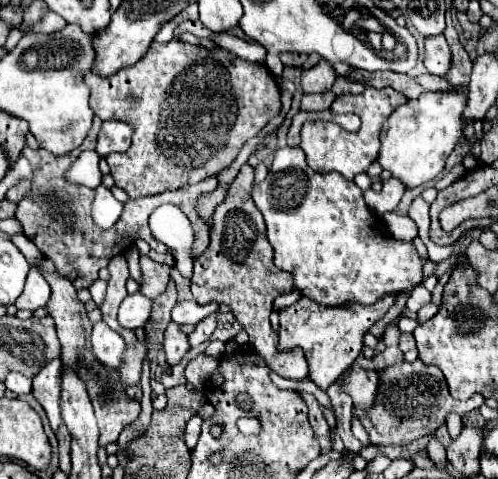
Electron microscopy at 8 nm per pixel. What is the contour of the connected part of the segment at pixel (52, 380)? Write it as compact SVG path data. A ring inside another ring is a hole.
M60 359L50 361L38 375L32 377L32 395L44 407L54 433L58 433L60 419L62 419L60 417L60 405L62 405L60 379L62 379Z

